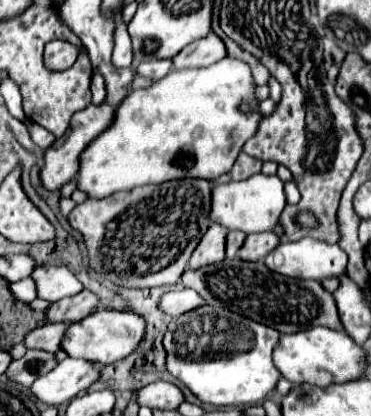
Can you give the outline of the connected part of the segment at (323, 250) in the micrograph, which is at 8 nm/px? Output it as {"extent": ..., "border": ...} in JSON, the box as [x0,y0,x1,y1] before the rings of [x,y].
{"extent":[265,237,347,281],"border":[[[303,237],[301,241],[283,241],[277,249],[273,249],[267,259],[265,259],[267,267],[271,271],[277,271],[281,275],[289,275],[295,279],[315,279],[315,281],[323,281],[323,279],[331,279],[331,277],[341,277],[345,273],[347,267],[347,253],[339,247],[339,245],[331,245],[313,237]]]}

